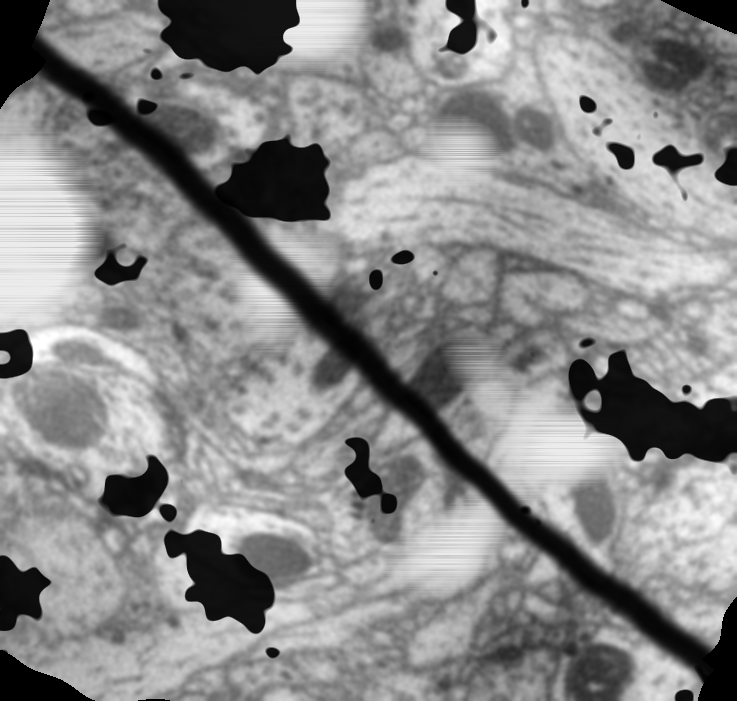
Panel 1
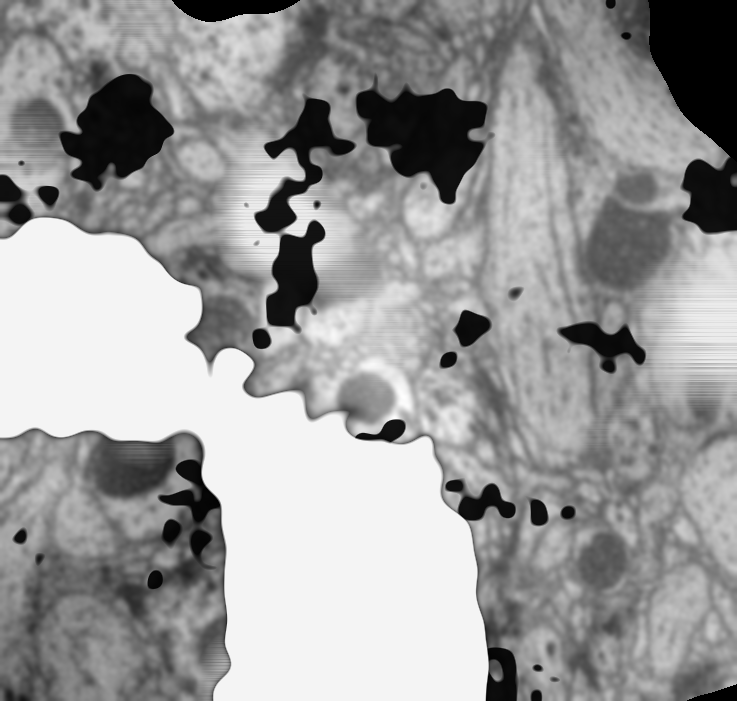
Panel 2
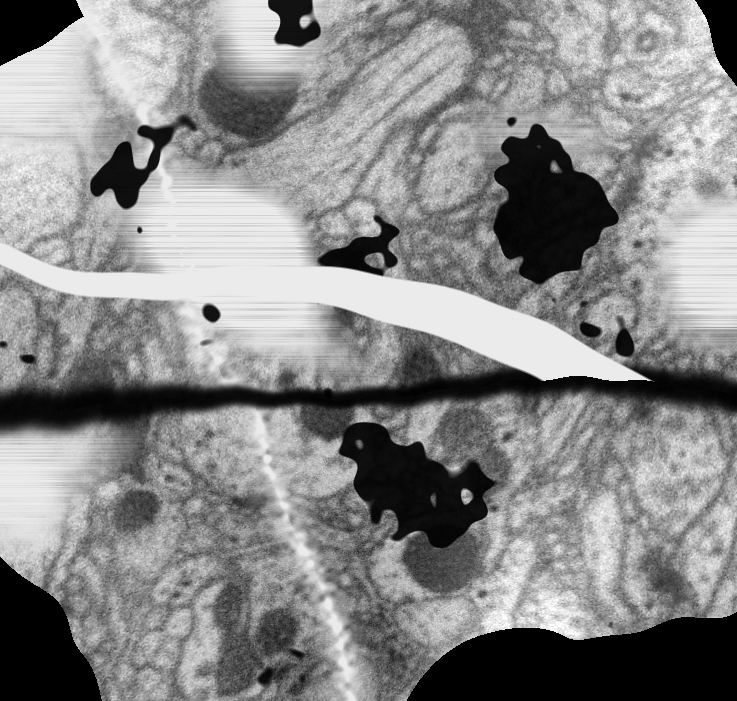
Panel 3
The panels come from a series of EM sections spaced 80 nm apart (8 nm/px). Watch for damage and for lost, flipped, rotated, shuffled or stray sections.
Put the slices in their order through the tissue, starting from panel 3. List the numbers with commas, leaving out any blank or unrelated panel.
3, 2, 1

